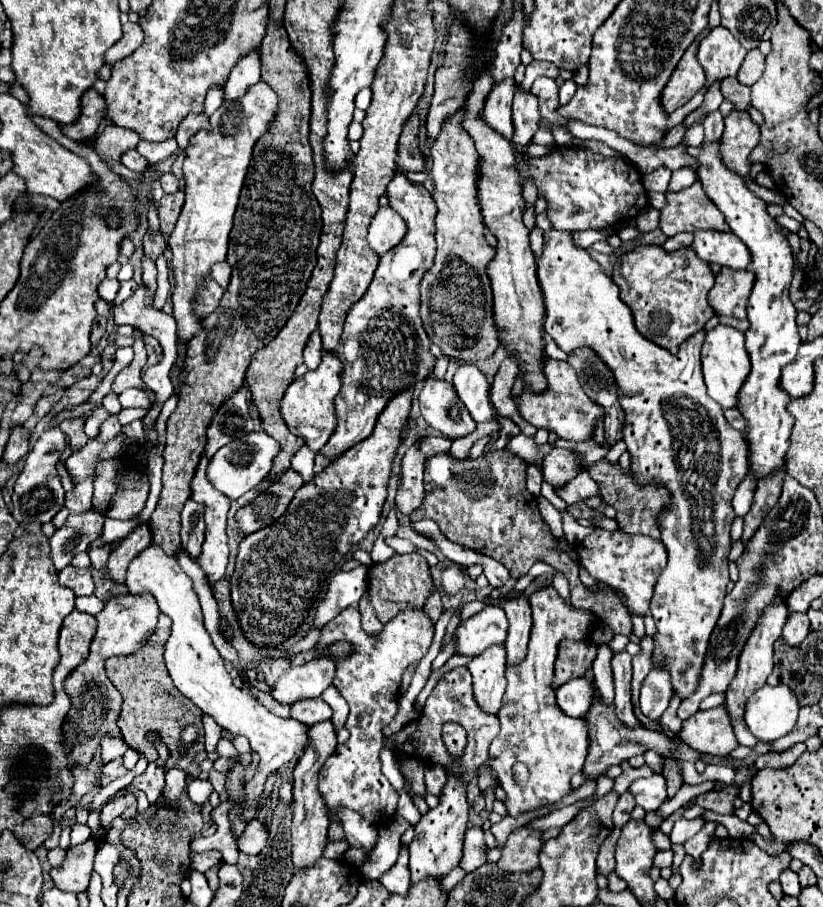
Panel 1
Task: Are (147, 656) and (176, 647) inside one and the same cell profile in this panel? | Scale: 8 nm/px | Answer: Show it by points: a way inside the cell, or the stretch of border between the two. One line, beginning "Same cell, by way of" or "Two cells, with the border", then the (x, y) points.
Two cells, with the border (160, 613), (165, 614), (172, 621), (171, 633), (164, 647), (164, 663), (166, 663), (167, 670), (177, 689)

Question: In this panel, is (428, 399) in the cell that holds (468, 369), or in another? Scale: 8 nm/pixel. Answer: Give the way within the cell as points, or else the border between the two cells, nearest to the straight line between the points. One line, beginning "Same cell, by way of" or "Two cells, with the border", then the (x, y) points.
Two cells, with the border (452, 383), (459, 400), (465, 404), (470, 417), (478, 424)

